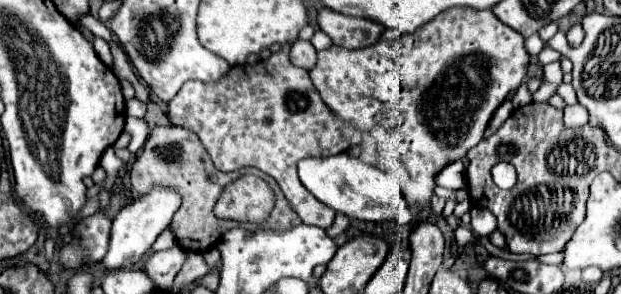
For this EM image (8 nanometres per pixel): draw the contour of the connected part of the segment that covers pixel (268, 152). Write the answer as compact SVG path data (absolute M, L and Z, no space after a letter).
M285 43L267 61L231 67L219 83L187 81L169 101L169 121L193 131L219 171L237 171L249 165L261 169L277 179L285 199L303 223L327 229L333 225L335 211L307 195L297 177L297 163L303 157L345 153L361 143L363 133L339 119L321 101L309 73L289 61L289 47L291 43Z

